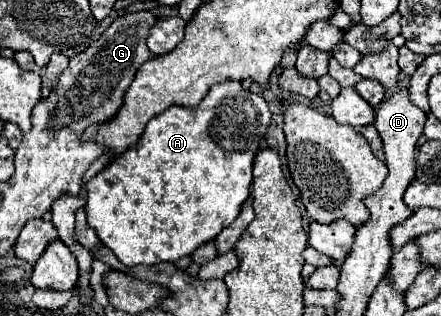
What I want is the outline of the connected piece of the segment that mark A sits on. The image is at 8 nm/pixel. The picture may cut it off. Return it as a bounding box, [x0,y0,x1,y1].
[84,82,272,268]

